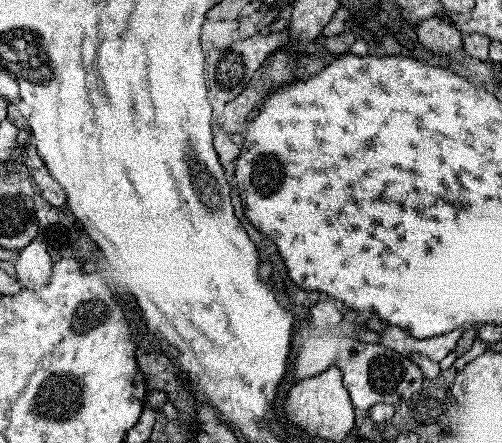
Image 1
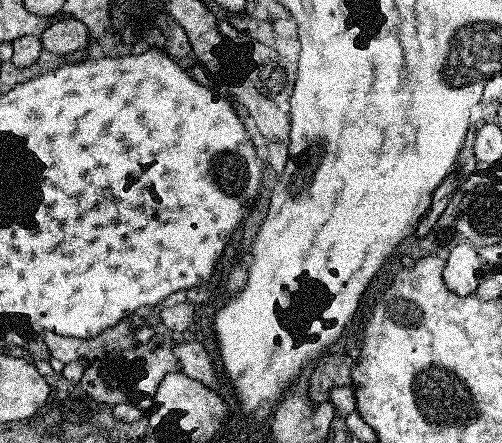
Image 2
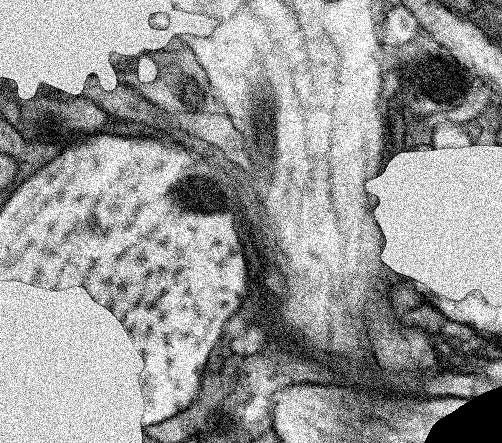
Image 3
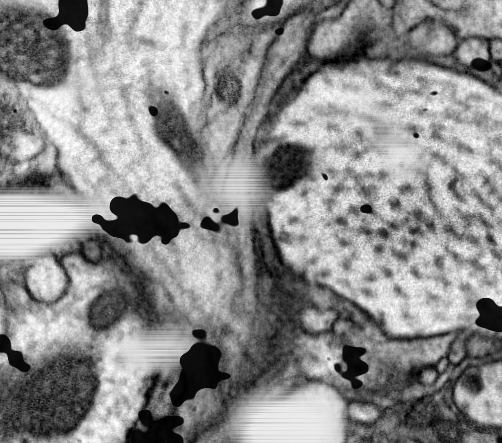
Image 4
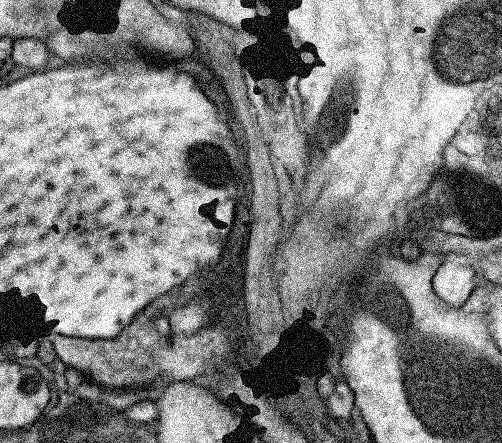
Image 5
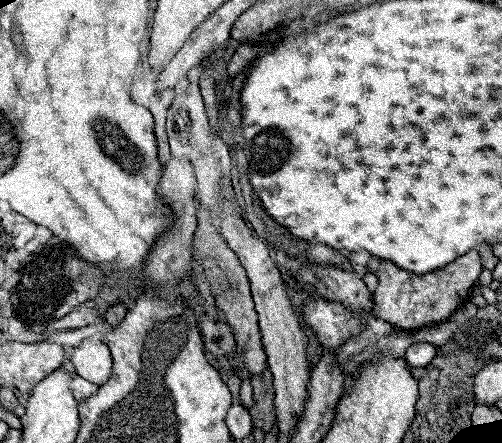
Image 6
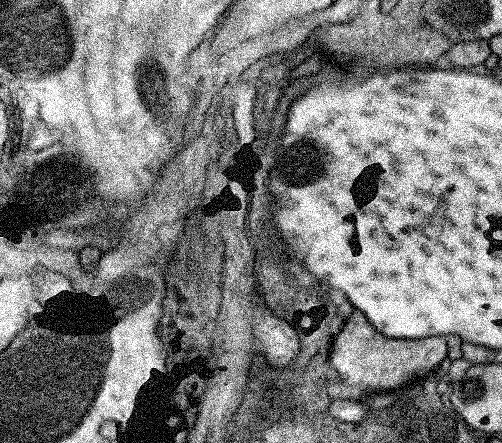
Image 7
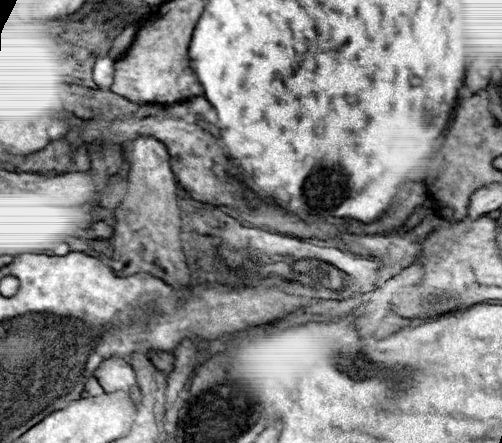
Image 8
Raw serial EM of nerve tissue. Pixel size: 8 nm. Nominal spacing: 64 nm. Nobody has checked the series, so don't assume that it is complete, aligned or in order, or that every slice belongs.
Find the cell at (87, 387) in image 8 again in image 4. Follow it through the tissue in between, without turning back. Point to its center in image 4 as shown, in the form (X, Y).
(16, 296)

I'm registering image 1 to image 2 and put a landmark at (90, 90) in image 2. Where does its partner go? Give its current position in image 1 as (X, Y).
(411, 90)

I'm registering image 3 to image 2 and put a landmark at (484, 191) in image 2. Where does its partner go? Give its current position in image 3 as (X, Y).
(426, 64)

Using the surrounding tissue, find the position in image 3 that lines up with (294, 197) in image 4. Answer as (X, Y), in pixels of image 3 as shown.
(201, 226)

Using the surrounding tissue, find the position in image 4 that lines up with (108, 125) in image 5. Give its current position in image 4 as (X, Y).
(393, 125)

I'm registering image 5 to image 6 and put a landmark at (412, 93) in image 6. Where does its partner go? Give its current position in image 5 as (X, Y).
(51, 168)

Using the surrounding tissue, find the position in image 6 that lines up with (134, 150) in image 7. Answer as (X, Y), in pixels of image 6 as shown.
(115, 202)

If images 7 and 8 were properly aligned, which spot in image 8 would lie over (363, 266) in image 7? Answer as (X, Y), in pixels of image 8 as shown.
(246, 100)

